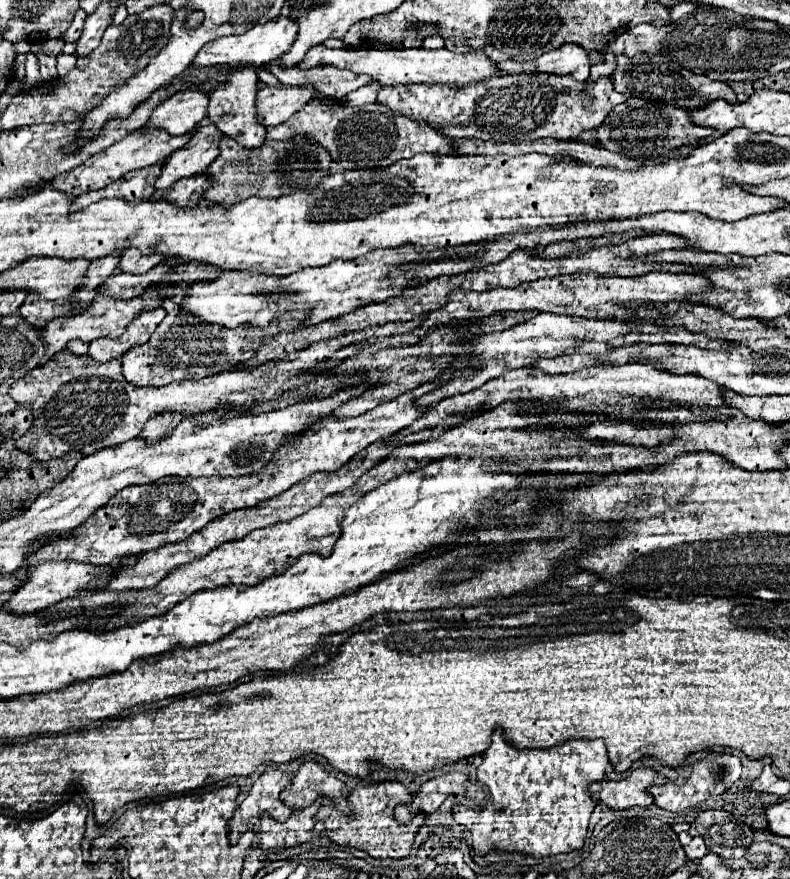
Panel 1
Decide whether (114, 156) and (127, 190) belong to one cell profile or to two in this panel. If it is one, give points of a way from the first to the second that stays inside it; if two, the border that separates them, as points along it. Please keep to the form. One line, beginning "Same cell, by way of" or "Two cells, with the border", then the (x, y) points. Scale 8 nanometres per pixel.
Two cells, with the border (75, 197), (93, 192), (94, 190), (101, 190), (108, 186), (108, 184), (118, 181), (121, 177), (125, 176)

